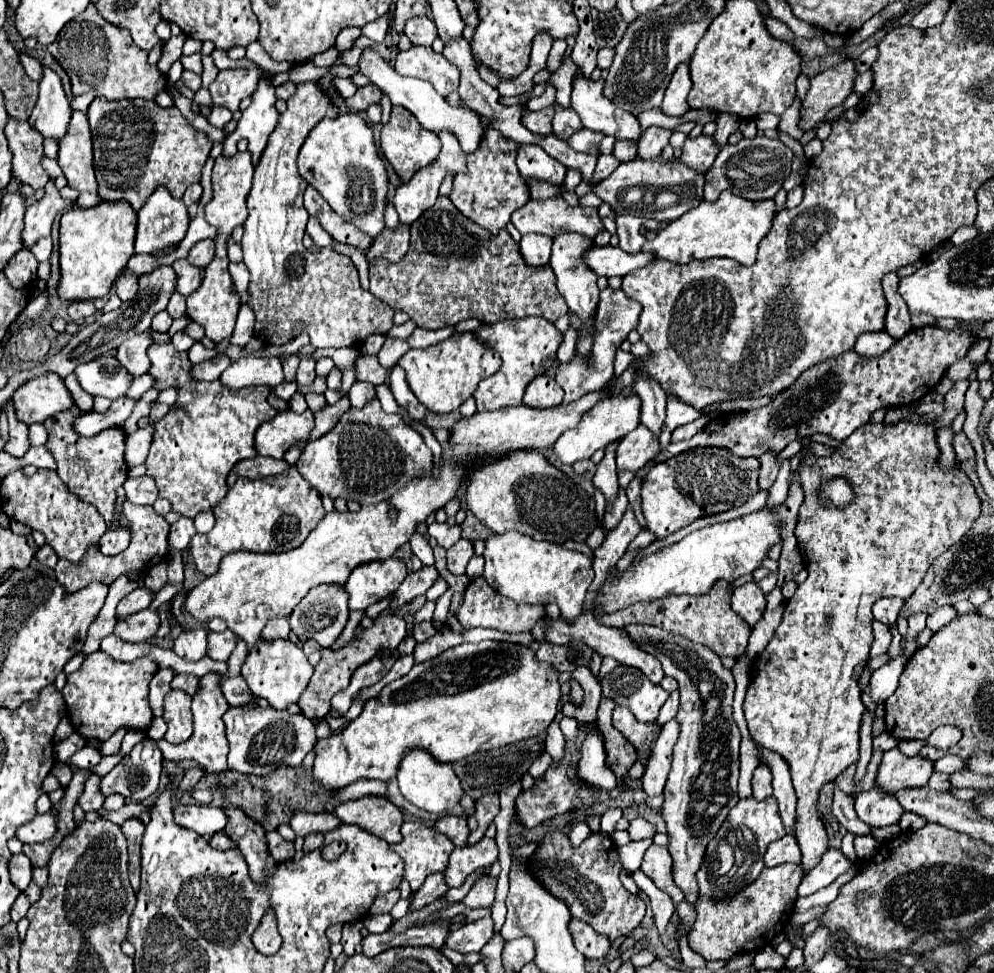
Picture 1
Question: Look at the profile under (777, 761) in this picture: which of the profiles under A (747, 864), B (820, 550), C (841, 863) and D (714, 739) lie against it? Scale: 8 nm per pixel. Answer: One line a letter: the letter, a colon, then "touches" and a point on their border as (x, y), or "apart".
A: touches (779, 813)
B: touches (791, 781)
C: apart
D: apart

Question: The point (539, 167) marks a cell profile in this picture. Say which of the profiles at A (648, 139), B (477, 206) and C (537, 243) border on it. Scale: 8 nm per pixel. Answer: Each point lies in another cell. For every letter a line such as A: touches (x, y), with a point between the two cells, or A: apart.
A: apart
B: touches (516, 164)
C: apart

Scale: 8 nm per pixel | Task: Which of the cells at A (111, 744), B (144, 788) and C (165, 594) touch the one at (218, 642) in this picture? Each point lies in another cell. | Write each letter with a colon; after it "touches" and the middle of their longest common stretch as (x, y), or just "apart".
A: apart
B: apart
C: apart

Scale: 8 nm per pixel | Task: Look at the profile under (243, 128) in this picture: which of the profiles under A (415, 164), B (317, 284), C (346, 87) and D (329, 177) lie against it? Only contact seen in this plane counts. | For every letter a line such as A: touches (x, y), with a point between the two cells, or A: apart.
A: apart
B: touches (267, 140)
C: apart
D: apart

